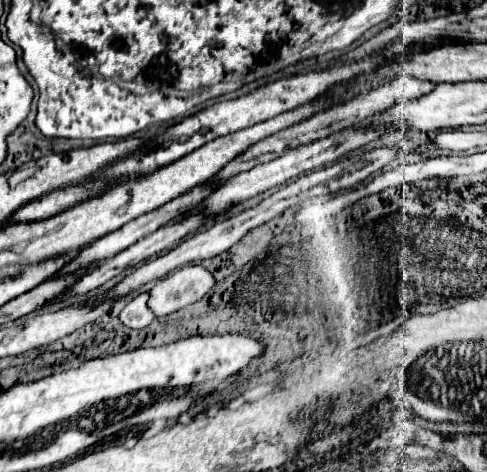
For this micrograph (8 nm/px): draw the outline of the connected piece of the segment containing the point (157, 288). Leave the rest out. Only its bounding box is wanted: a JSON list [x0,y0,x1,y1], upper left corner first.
[148,265,214,317]

